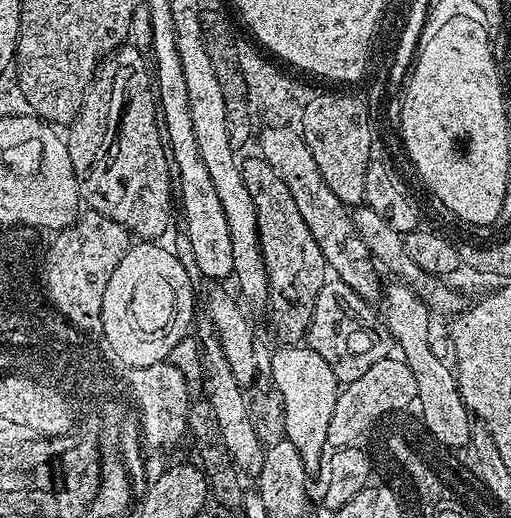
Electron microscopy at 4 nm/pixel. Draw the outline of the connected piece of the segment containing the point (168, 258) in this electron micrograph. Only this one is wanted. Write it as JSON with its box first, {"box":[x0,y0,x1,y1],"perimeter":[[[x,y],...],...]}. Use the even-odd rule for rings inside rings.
{"box":[100,239,194,371],"perimeter":[[[145,239],[140,243],[130,244],[123,259],[119,259],[119,267],[115,267],[115,272],[111,274],[107,291],[103,291],[100,332],[105,333],[105,341],[109,344],[110,351],[123,364],[130,365],[133,369],[148,371],[152,365],[162,364],[173,348],[190,336],[194,321],[193,281],[189,278],[184,263],[171,250],[164,249],[161,243]],[[169,269],[173,269],[173,289],[169,289]]]}

